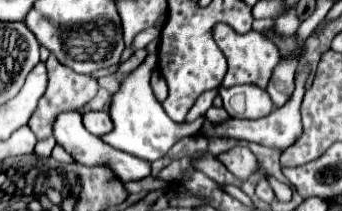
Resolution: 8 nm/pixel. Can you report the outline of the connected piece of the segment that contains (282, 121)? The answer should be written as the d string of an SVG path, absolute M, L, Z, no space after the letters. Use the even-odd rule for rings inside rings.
M303 57L301 63L299 63L299 69L297 69L297 77L295 77L295 91L291 95L291 101L283 109L275 109L267 117L263 117L263 119L251 119L251 121L247 121L247 119L231 119L229 117L229 119L225 119L225 121L221 121L221 123L215 125L215 123L211 123L211 121L205 119L199 131L205 133L205 135L209 135L209 137L217 135L217 137L233 137L233 139L257 141L257 143L263 143L267 147L277 147L277 149L289 147L301 135L301 131L303 131L303 127L301 127L301 101L303 101L303 95L305 95L305 83L307 83L309 73L311 73L311 65L309 65L307 57Z

